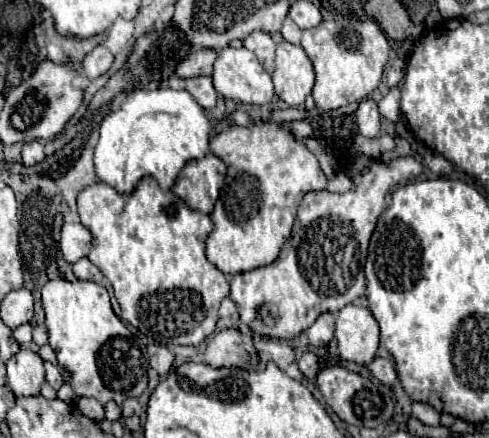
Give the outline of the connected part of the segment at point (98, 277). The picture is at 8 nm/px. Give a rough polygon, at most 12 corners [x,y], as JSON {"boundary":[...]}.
{"boundary":[[87,258],[73,264],[79,280],[103,282],[103,274]]}

